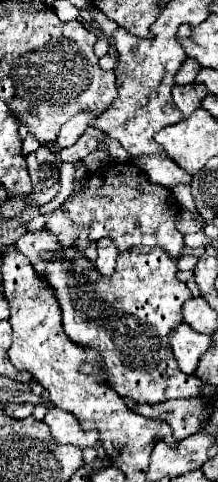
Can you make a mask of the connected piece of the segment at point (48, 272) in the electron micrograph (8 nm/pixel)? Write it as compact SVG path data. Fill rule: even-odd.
M40 229L36 233L24 233L18 241L16 247L34 263L34 267L38 269L38 273L42 275L42 279L46 279L52 289L54 295L58 297L58 303L62 307L62 321L64 321L64 331L70 337L70 341L82 345L82 347L90 347L96 349L102 357L100 363L86 363L82 367L82 373L98 373L98 371L106 371L106 383L108 387L112 387L120 397L130 397L136 403L148 403L148 405L156 405L168 399L180 399L180 397L198 397L202 393L202 383L198 377L194 375L186 375L178 369L172 349L170 349L170 333L182 323L182 305L184 301L188 301L192 297L190 289L186 287L186 283L178 281L176 273L176 261L174 257L166 257L166 253L162 253L162 249L146 249L146 247L138 247L138 249L128 249L124 253L120 253L118 257L118 265L116 271L112 275L112 279L102 277L94 263L88 261L84 255L80 255L74 247L62 247L56 237L52 233L48 233L46 229ZM40 251L62 251L62 259L58 261L42 261L40 259Z

